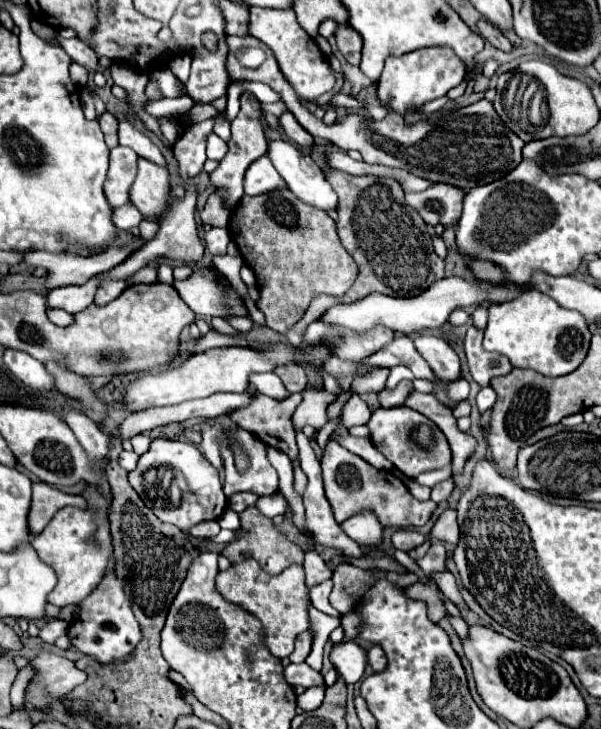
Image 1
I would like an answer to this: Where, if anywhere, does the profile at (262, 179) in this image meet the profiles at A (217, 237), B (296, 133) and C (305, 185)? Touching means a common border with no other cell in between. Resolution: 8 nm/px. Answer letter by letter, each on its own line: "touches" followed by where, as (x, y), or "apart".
A: apart
B: apart
C: touches (277, 170)

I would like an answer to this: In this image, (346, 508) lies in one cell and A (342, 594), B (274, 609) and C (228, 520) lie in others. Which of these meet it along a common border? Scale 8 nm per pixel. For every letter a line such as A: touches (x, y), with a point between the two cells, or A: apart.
A: apart
B: apart
C: apart

